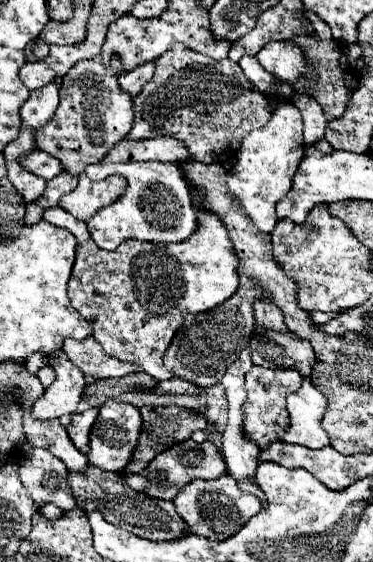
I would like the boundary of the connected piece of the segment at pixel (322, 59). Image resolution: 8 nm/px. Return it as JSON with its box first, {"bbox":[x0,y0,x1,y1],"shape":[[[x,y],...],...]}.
{"bbox":[294,36,352,120],"shape":[[[306,36],[306,38],[296,38],[294,40],[300,48],[304,48],[304,54],[308,58],[308,62],[318,70],[320,78],[318,84],[310,84],[310,86],[294,86],[296,90],[306,90],[310,92],[318,104],[322,106],[326,120],[334,120],[340,118],[344,114],[348,96],[352,94],[350,88],[344,86],[342,80],[342,70],[338,64],[340,58],[340,44],[336,40],[324,42],[320,38],[314,36]]]}

